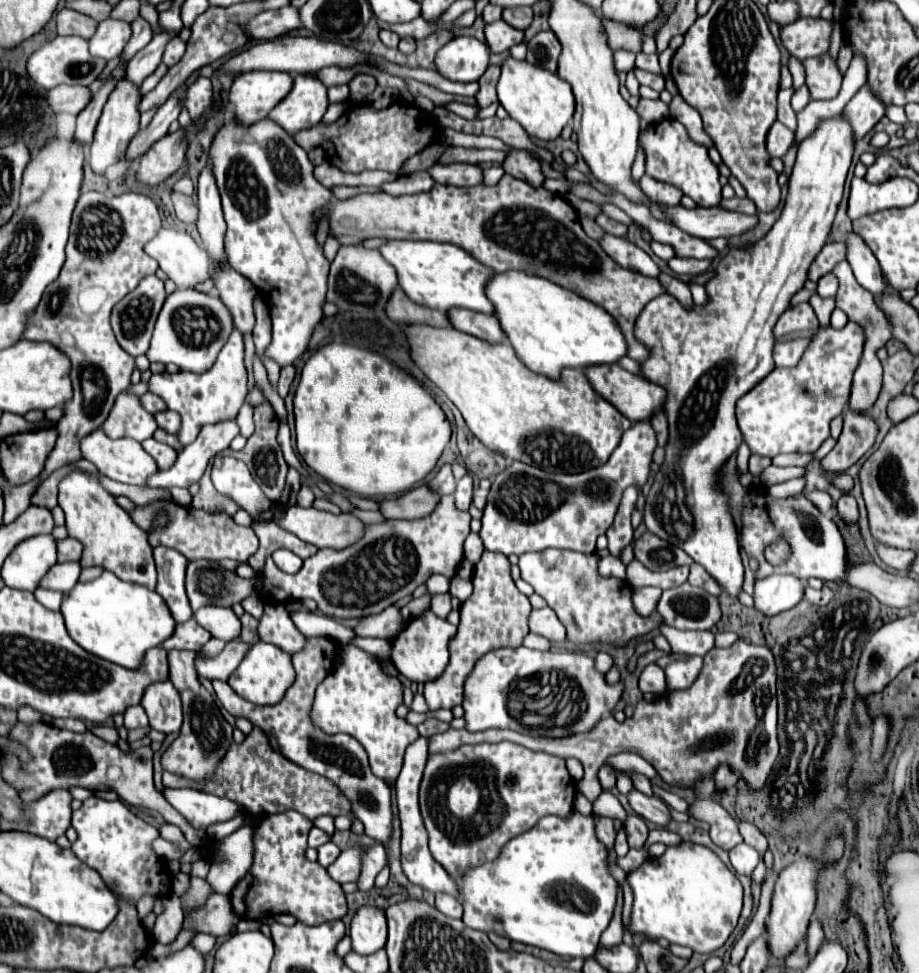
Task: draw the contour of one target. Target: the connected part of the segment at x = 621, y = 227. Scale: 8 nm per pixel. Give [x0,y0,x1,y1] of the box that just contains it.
[596,214,628,238]

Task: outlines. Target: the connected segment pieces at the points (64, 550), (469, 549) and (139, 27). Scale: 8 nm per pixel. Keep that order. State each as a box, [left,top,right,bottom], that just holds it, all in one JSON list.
[[56,538,82,562],[464,534,484,564],[122,16,154,60]]

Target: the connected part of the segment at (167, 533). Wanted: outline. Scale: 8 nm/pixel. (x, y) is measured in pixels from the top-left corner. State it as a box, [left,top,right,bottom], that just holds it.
[130,500,258,562]

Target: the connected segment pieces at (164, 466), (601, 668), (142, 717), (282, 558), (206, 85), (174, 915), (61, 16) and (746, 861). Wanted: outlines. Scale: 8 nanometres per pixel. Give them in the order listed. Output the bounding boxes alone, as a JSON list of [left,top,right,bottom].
[[142,438,178,470],[595,652,613,675],[124,706,148,730],[272,548,302,574],[186,76,212,120],[154,894,184,944],[56,8,98,40],[730,842,758,876]]

